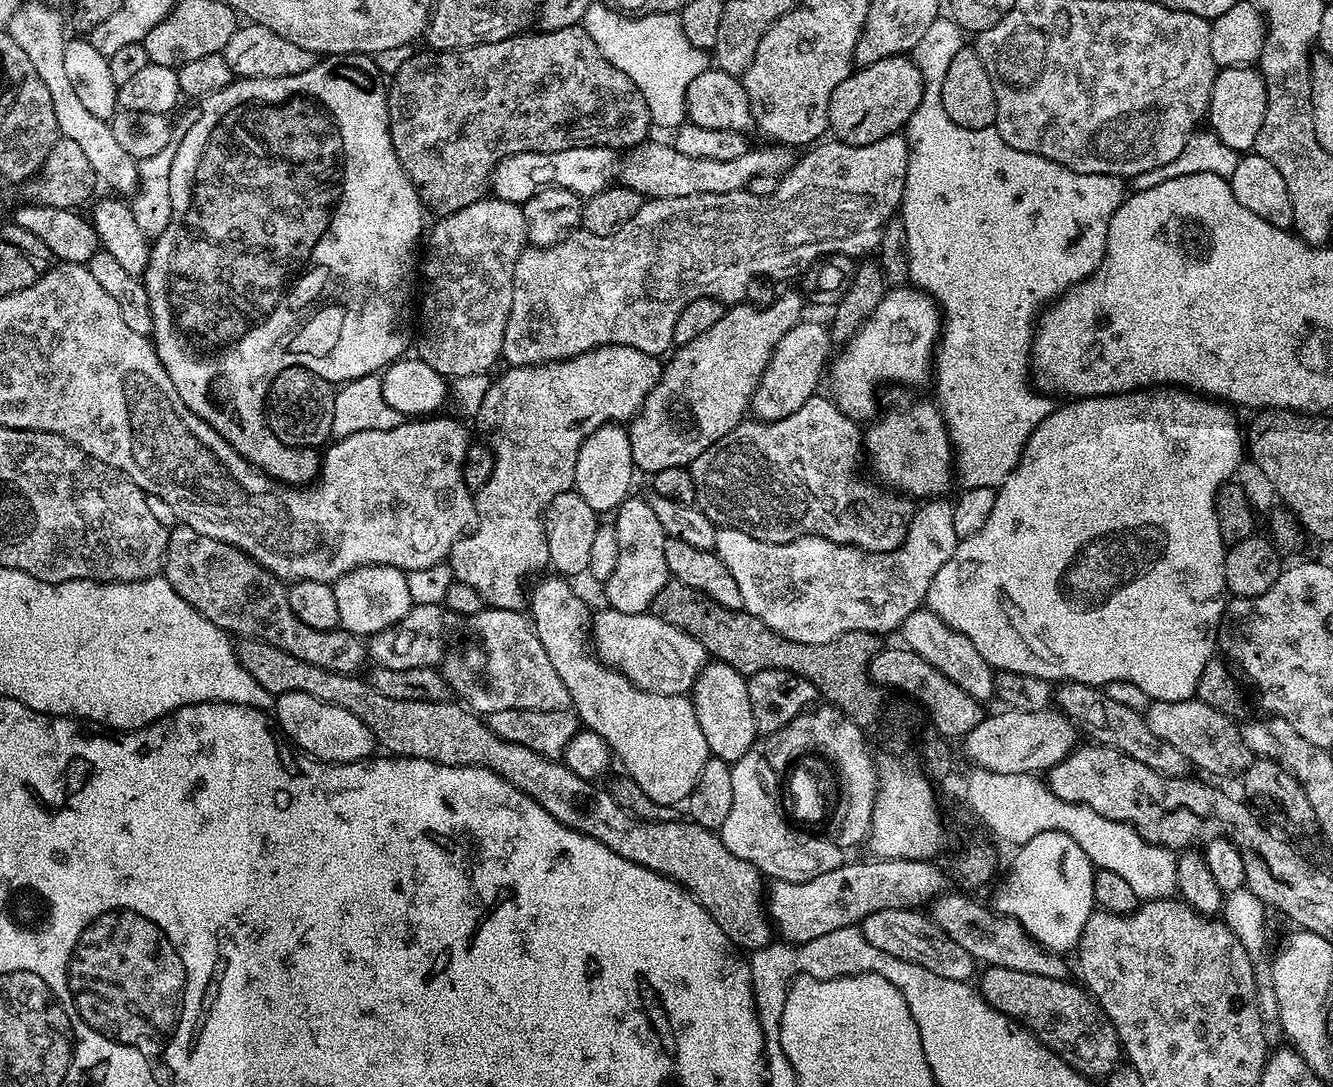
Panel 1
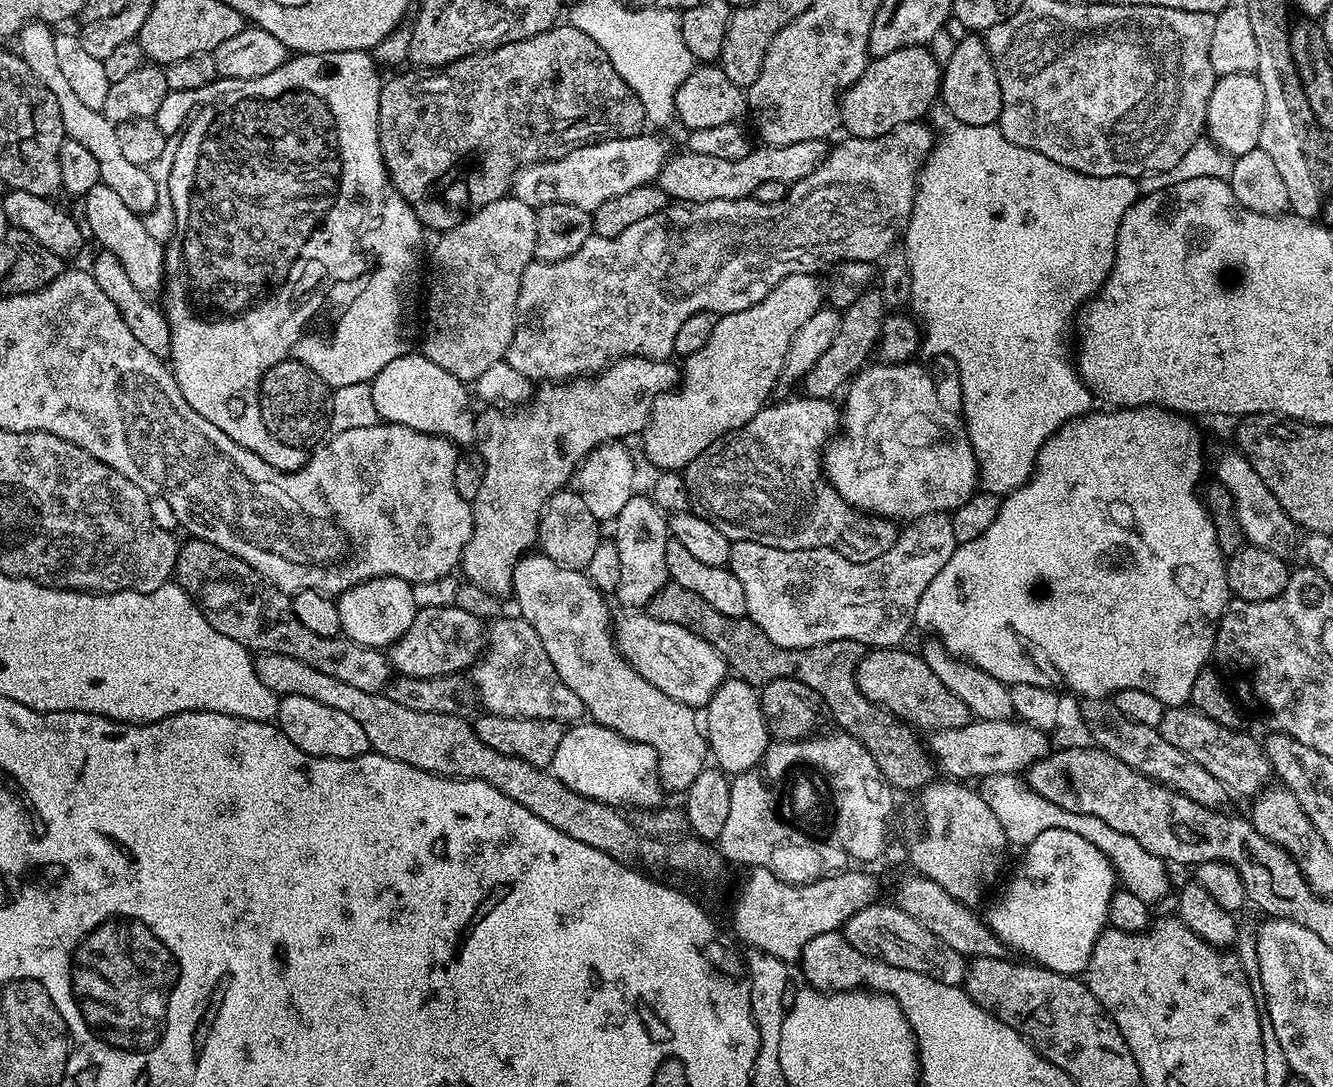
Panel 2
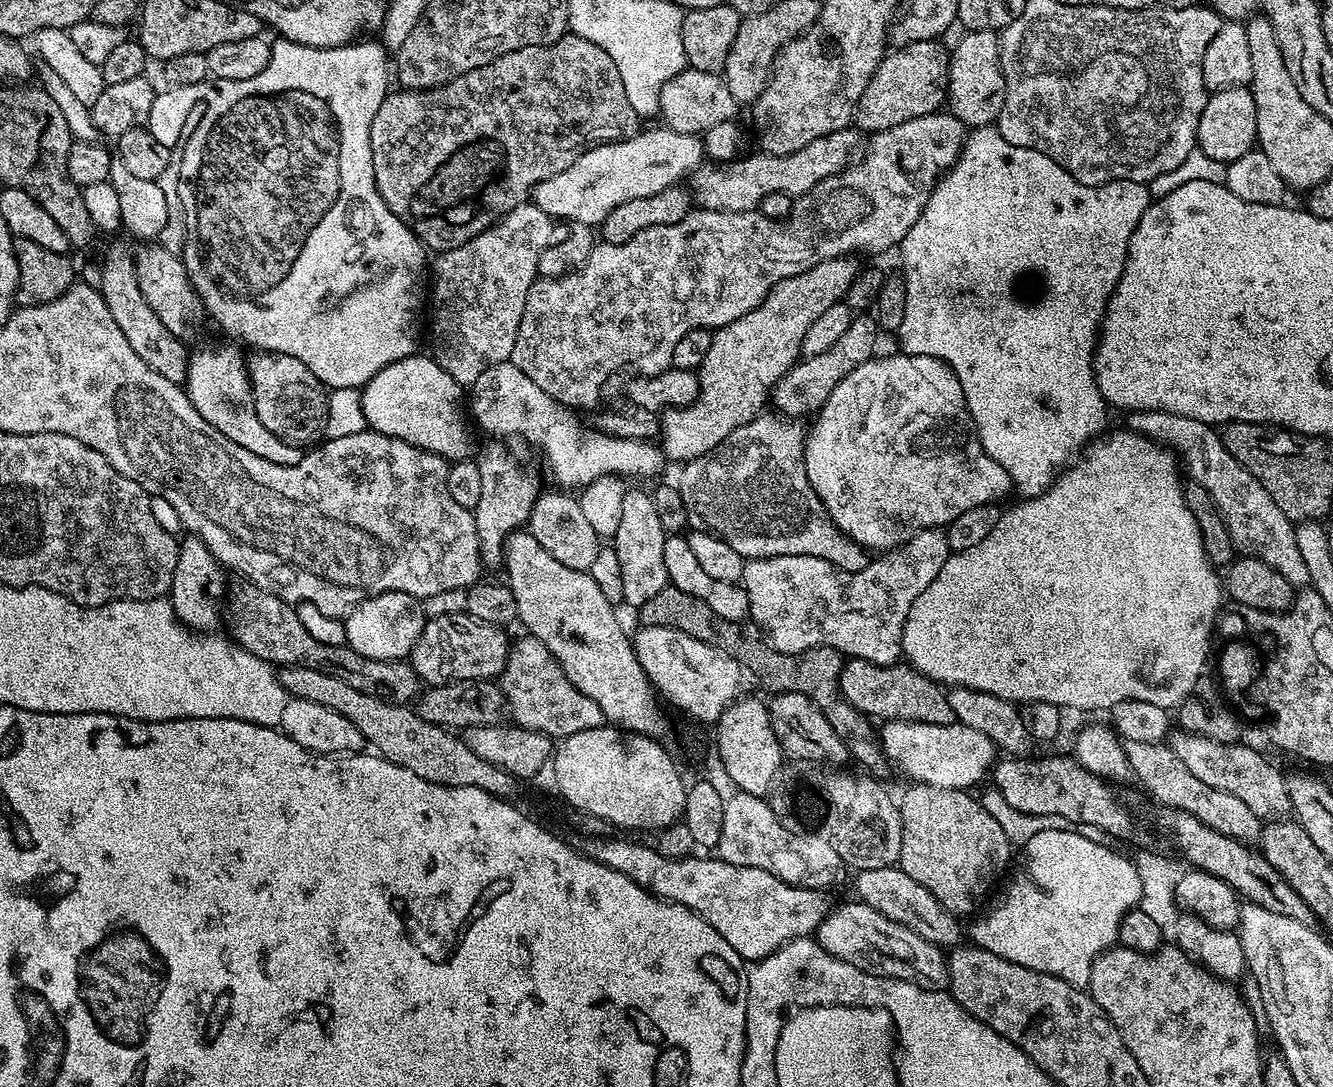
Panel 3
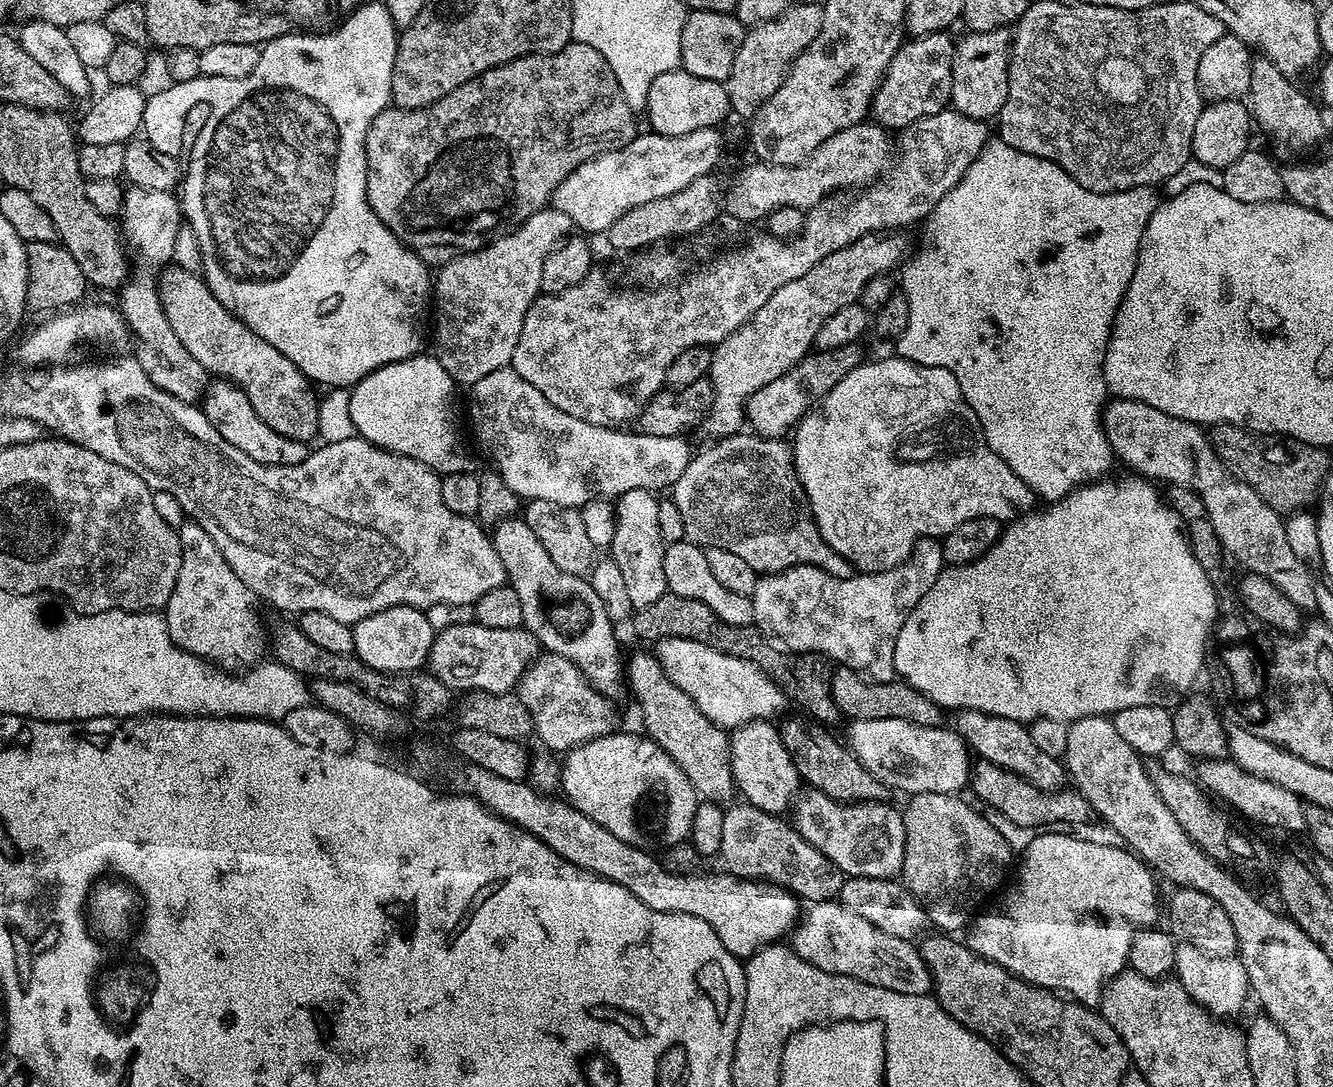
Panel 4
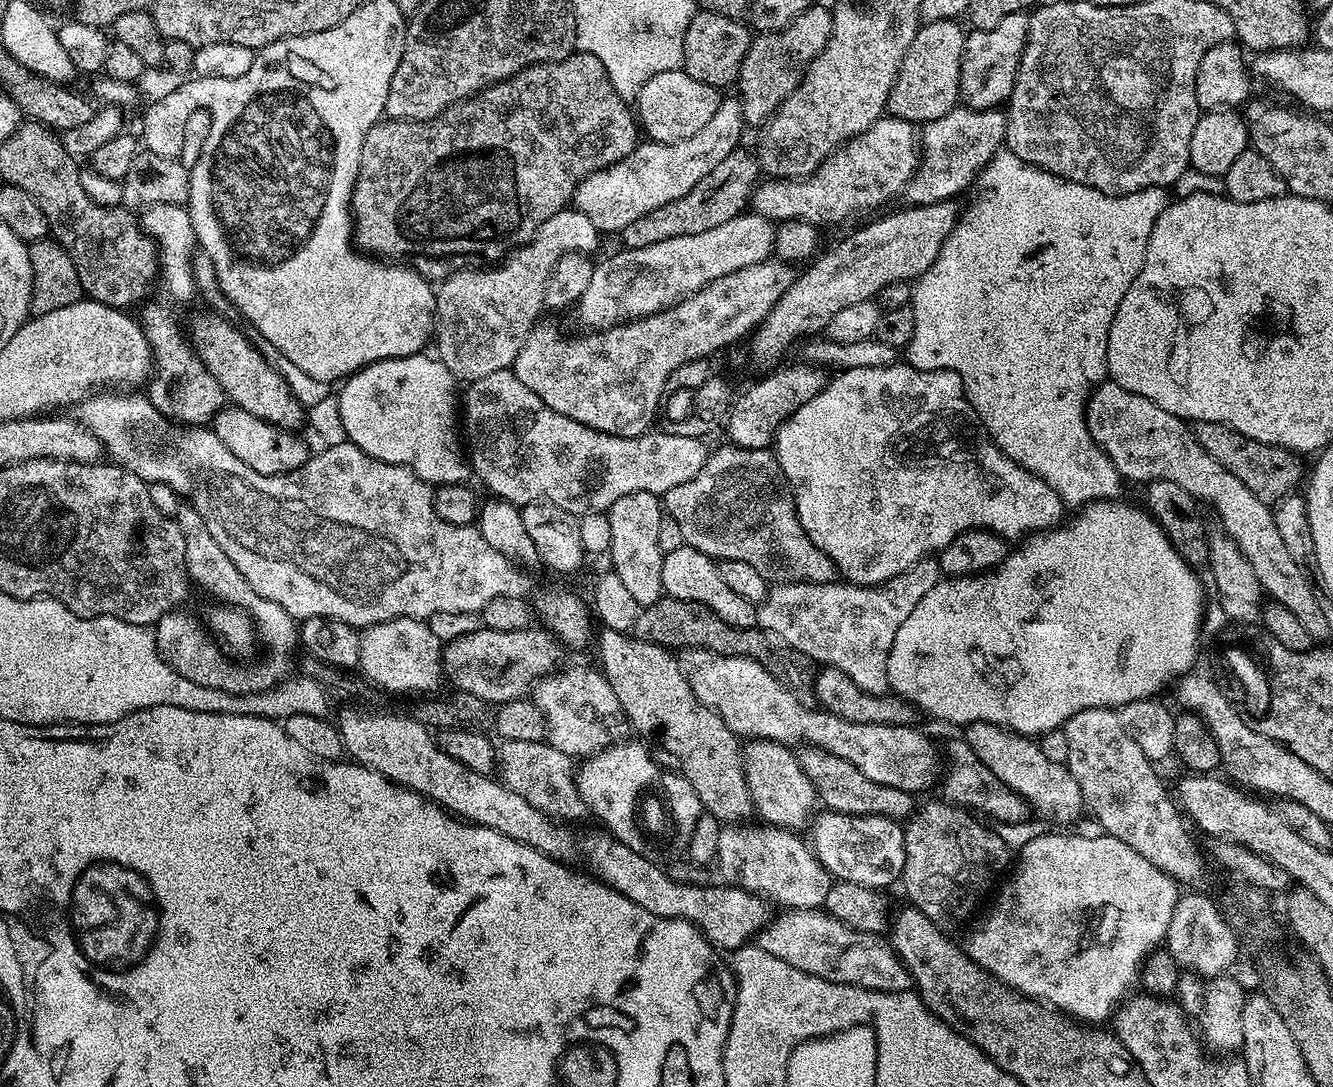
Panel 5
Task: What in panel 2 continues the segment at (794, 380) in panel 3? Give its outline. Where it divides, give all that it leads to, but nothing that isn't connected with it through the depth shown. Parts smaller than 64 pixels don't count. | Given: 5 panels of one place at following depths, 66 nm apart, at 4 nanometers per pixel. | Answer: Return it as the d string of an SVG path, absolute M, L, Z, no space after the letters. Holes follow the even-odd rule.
M869 288L851 306L842 313L839 328L827 348L826 354L807 372L802 381L803 393L819 400L831 399L845 387L845 384L859 372L865 364L871 350L877 347L880 332L886 319L884 300L877 289Z

